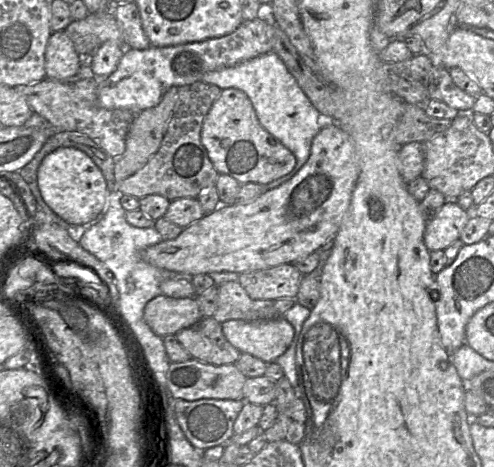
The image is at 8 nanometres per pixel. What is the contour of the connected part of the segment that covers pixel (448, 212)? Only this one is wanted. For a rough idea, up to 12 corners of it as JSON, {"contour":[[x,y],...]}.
{"contour":[[447,201],[428,221],[424,243],[445,250],[460,240],[471,212]]}

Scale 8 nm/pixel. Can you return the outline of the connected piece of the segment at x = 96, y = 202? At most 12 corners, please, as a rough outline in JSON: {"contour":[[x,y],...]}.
{"contour":[[86,153],[45,156],[45,203],[75,226],[109,205],[101,170]]}

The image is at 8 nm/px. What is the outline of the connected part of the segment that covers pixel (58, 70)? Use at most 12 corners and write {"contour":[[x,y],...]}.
{"contour":[[65,30],[51,33],[48,78],[73,79],[83,61]]}

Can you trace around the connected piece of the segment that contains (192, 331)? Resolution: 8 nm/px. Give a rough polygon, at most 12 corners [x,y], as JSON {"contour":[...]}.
{"contour":[[213,316],[175,334],[192,358],[235,364],[241,352]]}

